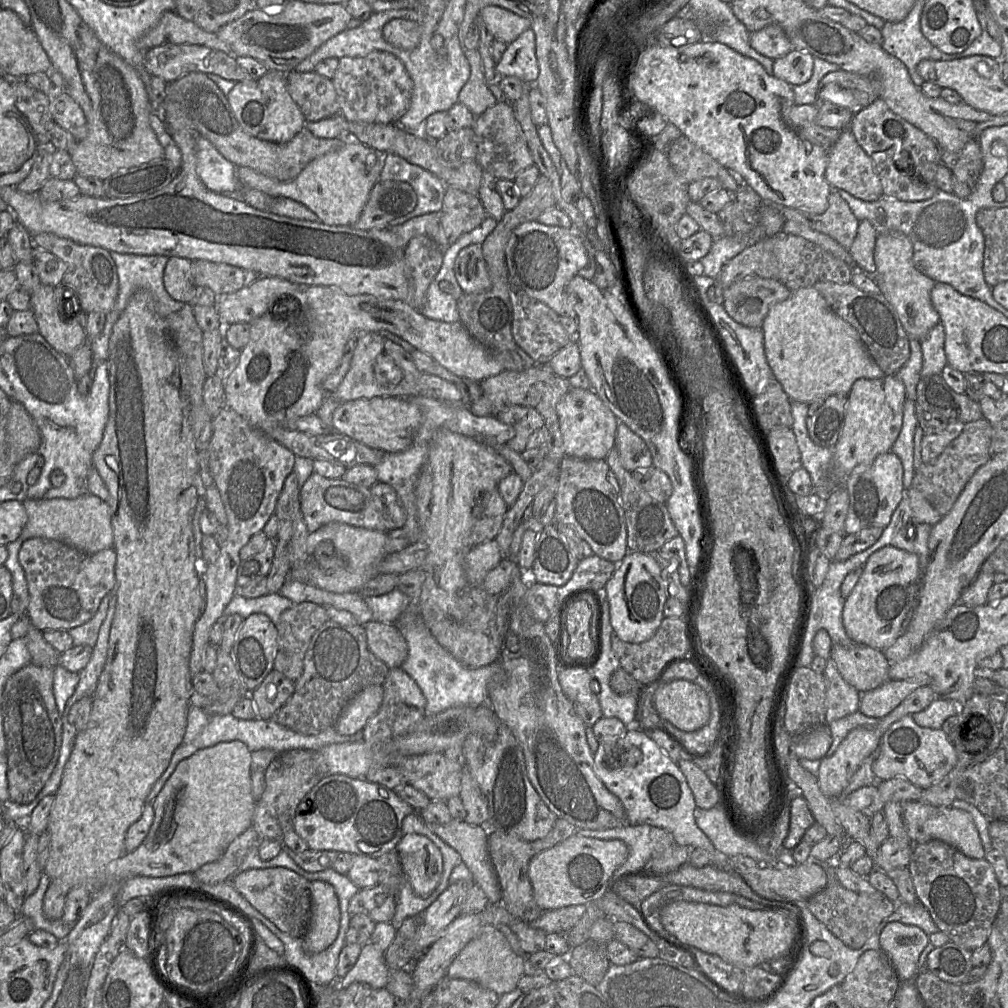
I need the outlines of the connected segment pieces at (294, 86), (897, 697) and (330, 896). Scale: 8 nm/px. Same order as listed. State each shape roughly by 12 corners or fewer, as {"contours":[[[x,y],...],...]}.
{"contours":[[[286,73],[286,89],[307,122],[339,113],[331,79]],[[917,674],[861,693],[858,710],[882,718],[913,690],[929,686]],[[311,882],[308,955],[336,940],[340,906],[335,888]]]}

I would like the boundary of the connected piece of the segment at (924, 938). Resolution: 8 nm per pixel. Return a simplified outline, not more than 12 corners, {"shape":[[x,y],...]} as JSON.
{"shape":[[891,922],[879,941],[900,982],[917,976],[929,935]]}

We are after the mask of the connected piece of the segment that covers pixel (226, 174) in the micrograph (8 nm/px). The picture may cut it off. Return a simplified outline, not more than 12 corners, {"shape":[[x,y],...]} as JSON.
{"shape":[[196,135],[196,173],[216,193],[241,188],[237,166]]}

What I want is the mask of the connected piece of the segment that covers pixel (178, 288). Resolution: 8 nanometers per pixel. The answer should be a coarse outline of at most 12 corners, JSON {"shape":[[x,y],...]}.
{"shape":[[169,257],[163,283],[169,295],[195,297],[191,261]]}

